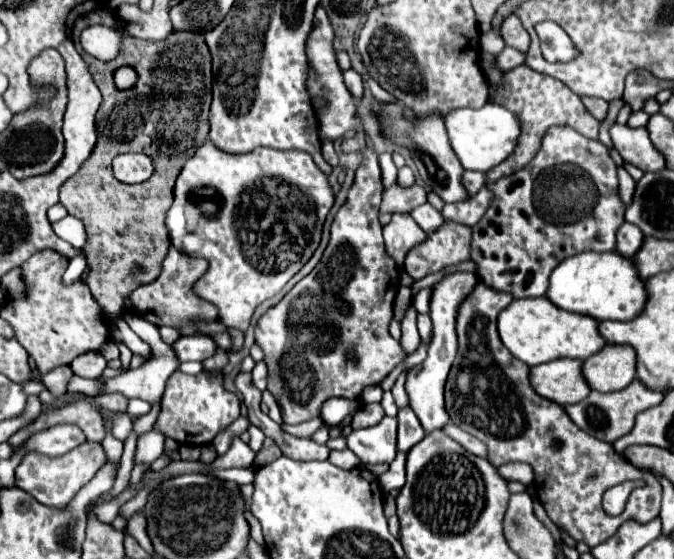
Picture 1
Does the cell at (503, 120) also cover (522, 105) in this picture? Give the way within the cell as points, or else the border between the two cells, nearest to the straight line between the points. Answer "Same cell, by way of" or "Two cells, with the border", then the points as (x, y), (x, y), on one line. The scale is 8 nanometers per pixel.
Two cells, with the border (517, 145), (518, 136), (521, 134), (521, 122), (518, 120), (517, 115), (510, 112), (505, 106), (489, 101)

